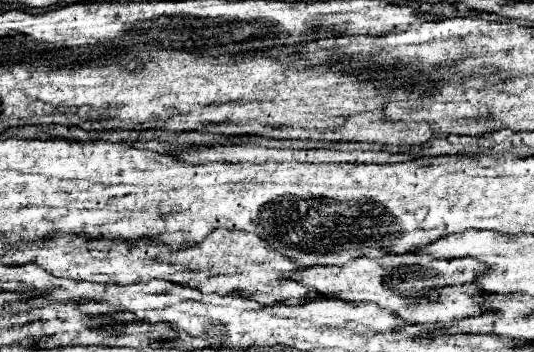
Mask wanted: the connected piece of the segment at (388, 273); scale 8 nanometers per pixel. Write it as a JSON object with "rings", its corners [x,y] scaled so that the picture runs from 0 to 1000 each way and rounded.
{"rings":[[[758,719],[721,724],[710,736],[672,730],[639,764],[582,756],[567,770],[552,770],[543,784],[556,804],[567,804],[571,815],[590,815],[590,827],[597,827],[597,838],[605,844],[659,858],[699,855],[710,872],[732,878],[732,889],[743,906],[800,929],[841,929],[852,906],[904,889],[904,827],[882,810],[886,787],[893,787],[904,770],[904,747],[882,730],[815,736]]]}

